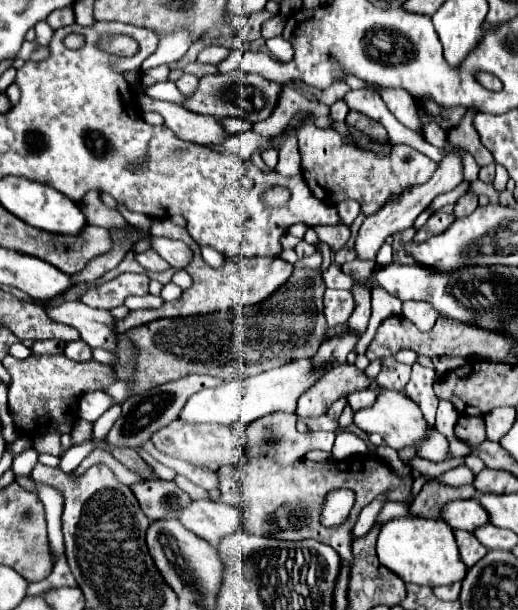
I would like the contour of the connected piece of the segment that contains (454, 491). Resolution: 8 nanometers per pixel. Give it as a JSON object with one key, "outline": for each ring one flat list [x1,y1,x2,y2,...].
{"outline":[[429,480,423,486,423,490,415,496,415,500,409,508,409,514,425,516,425,518,439,518,439,512,447,502,475,498,475,496,477,496,477,490,473,486,453,488,453,486,445,486,437,480]]}

